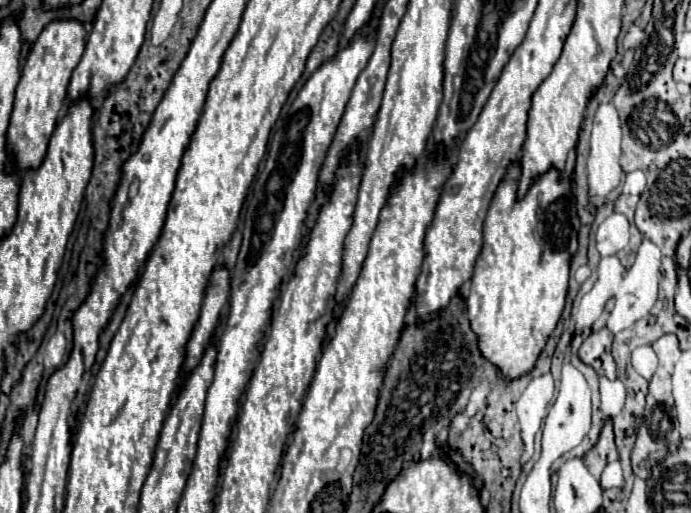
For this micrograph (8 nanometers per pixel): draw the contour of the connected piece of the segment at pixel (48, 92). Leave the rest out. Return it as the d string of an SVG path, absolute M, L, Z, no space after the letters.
M54 19L50 21L38 39L32 43L26 63L22 67L22 77L16 87L14 111L8 127L8 151L16 157L18 169L38 167L46 155L50 135L64 107L70 75L78 65L84 45L86 45L86 27L76 19Z

